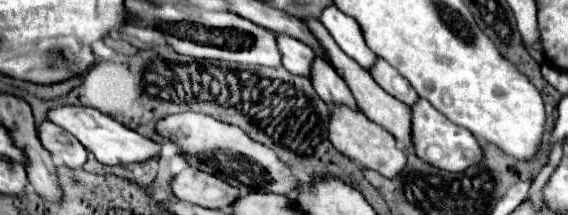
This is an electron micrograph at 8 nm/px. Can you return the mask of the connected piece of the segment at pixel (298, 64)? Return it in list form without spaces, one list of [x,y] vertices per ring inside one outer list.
[[[279,34],[279,50],[283,54],[283,66],[295,76],[311,76],[311,66],[315,60],[315,52],[311,48],[291,36]]]

